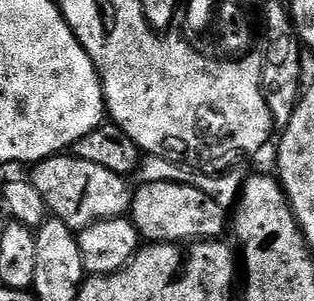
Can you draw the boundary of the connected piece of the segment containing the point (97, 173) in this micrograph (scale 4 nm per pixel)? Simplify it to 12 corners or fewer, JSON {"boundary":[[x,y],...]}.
{"boundary":[[72,155],[30,166],[50,216],[78,231],[131,208],[113,171]]}

